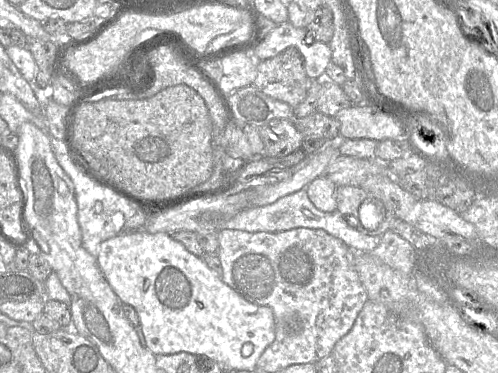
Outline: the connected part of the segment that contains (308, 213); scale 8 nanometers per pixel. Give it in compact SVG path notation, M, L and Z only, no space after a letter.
M306 188L280 198L270 205L245 210L224 224L224 229L240 230L250 233L276 233L295 228L321 229L331 236L341 240L354 253L370 253L381 241L381 236L364 235L352 228L347 223L344 216L338 211L325 213L318 210L309 200Z

